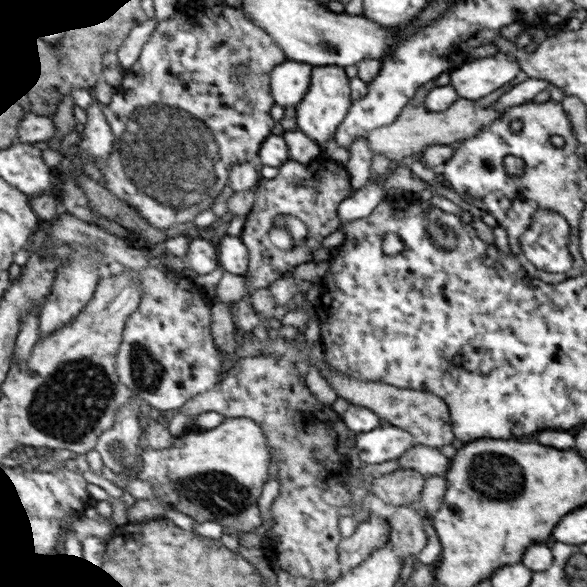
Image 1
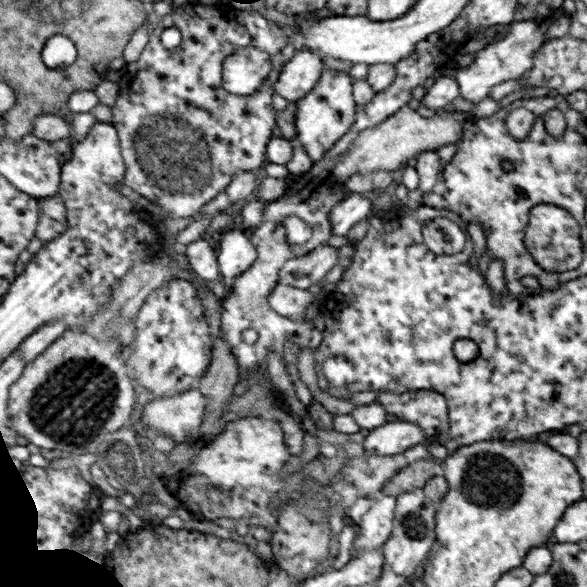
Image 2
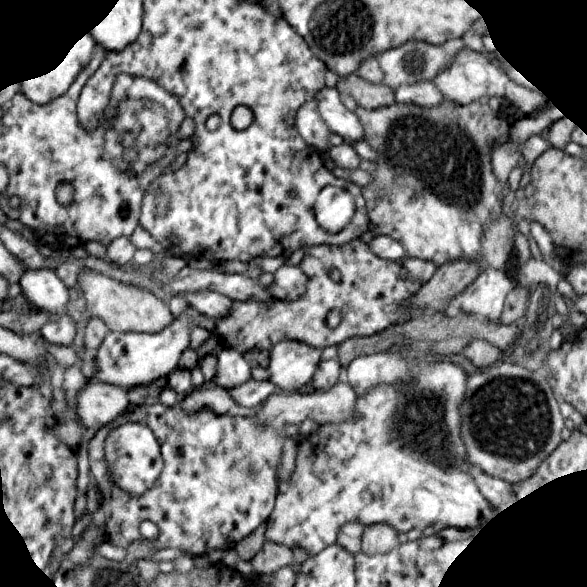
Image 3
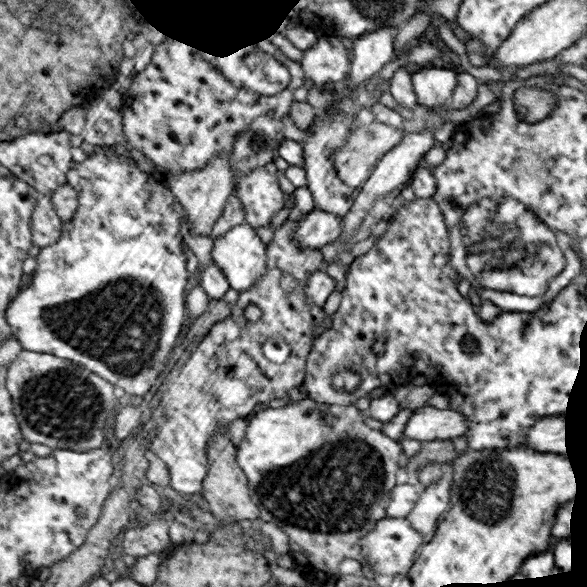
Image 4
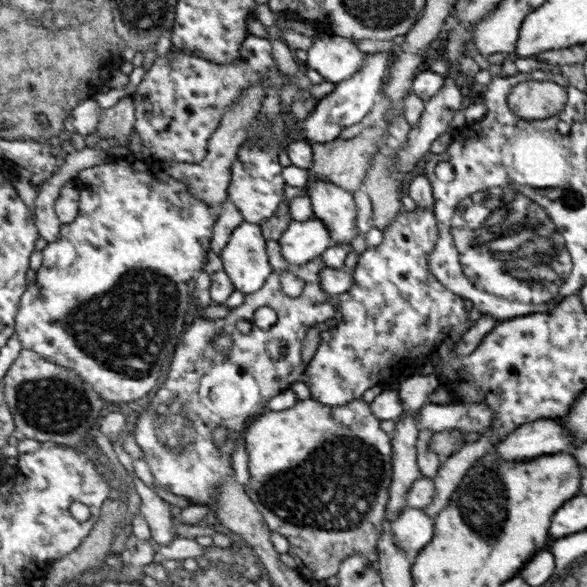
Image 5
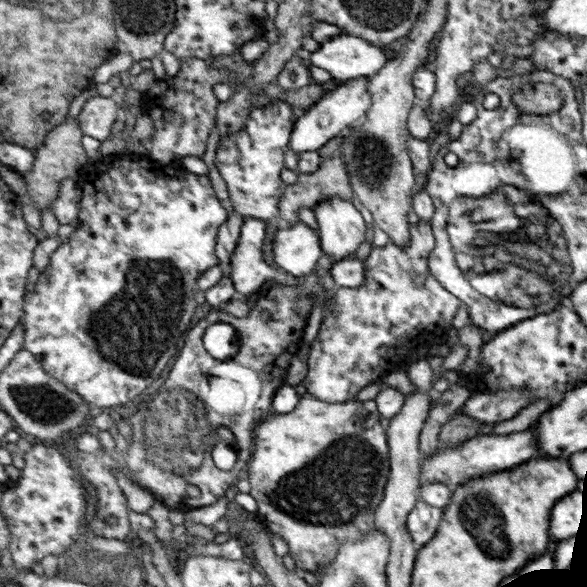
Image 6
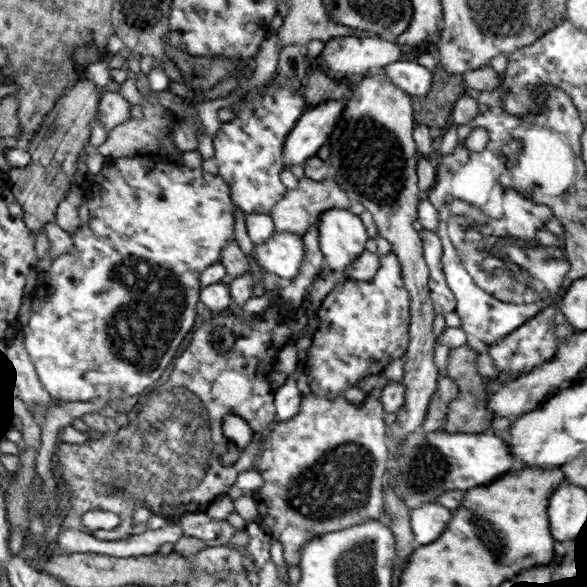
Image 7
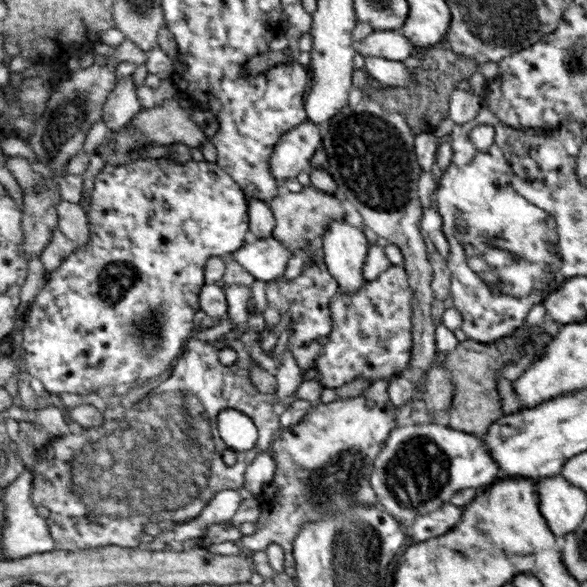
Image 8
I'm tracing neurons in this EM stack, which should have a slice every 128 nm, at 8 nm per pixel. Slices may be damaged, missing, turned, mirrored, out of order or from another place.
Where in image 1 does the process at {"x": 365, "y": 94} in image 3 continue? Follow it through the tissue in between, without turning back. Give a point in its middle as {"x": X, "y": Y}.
{"x": 399, "y": 489}

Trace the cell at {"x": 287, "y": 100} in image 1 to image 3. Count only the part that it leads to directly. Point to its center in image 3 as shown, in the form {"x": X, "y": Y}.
{"x": 97, "y": 402}

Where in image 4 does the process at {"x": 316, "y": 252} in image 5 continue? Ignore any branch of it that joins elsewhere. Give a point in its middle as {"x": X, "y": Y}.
{"x": 319, "y": 228}

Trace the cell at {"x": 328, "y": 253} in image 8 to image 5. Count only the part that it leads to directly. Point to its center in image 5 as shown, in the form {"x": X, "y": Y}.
{"x": 335, "y": 207}

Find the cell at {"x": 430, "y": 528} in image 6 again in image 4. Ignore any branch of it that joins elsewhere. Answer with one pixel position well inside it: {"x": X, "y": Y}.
{"x": 391, "y": 549}

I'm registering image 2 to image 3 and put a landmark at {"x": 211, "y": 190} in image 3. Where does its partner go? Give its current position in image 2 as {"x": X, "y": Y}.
{"x": 425, "y": 283}

